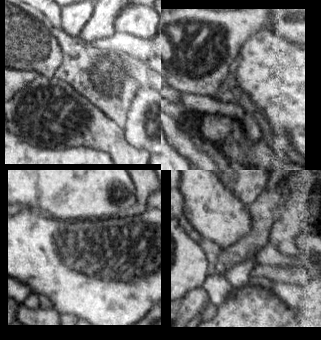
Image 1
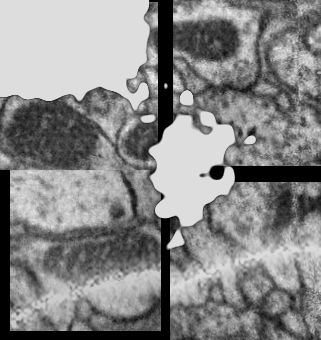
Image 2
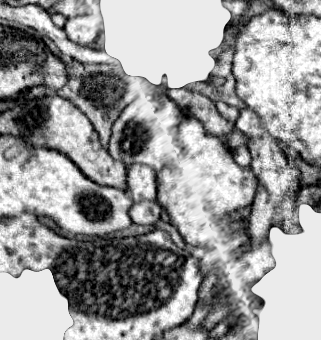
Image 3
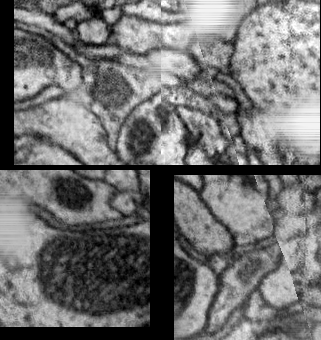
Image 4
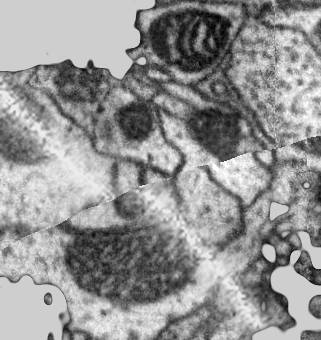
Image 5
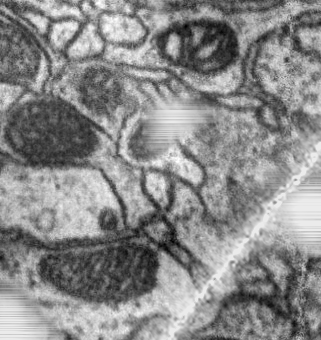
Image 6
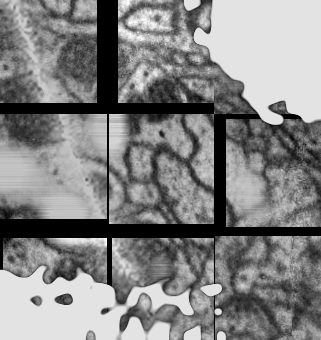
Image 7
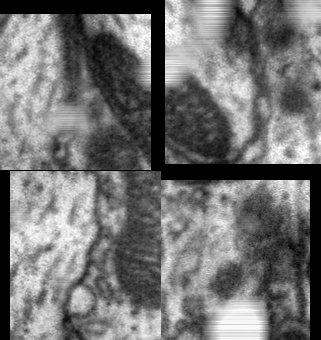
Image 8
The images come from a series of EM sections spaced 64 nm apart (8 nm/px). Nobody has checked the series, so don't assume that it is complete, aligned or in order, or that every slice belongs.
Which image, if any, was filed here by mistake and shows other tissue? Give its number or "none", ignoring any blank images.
8

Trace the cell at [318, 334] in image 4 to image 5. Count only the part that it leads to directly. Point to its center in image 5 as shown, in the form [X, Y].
[315, 339]

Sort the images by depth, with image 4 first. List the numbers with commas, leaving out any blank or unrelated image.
4, 3, 7, 5, 1, 6, 2

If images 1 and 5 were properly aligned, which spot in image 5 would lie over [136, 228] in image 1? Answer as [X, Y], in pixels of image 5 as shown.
[151, 241]

